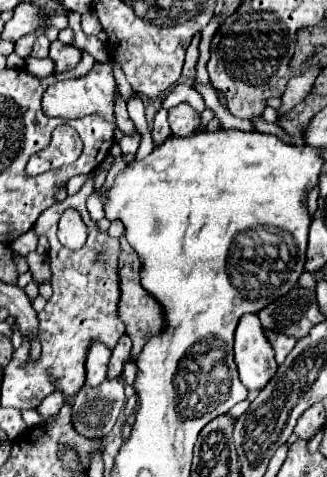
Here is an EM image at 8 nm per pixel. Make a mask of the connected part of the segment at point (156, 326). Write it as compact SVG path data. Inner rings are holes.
M121 236L119 242L121 242L121 254L119 254L119 290L121 290L121 298L119 298L119 304L117 304L117 314L119 314L119 320L123 324L127 324L127 336L133 340L133 358L137 358L143 344L153 334L163 330L163 310L159 310L157 300L153 296L149 296L143 290L143 286L139 284L141 264L139 264L139 258L135 256L135 250L129 246L125 236Z

